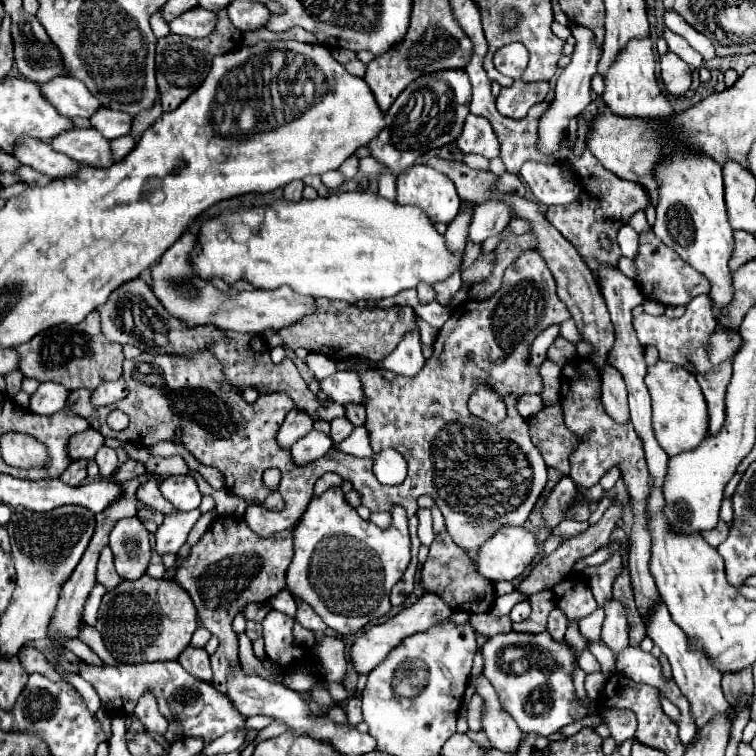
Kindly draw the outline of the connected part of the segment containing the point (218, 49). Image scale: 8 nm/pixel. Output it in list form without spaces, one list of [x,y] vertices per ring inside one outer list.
[[[225,9],[217,11],[217,29],[203,39],[189,39],[189,37],[181,37],[173,33],[169,33],[163,39],[157,39],[155,61],[157,61],[157,85],[159,85],[163,111],[177,109],[203,83],[203,79],[209,73],[213,55],[235,51],[241,45],[243,45],[243,33],[237,27],[233,27]]]

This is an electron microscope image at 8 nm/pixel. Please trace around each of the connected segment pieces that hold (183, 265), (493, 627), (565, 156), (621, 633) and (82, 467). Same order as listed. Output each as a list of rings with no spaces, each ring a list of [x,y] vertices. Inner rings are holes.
[[[185,231],[159,259],[157,265],[151,267],[153,277],[153,291],[159,297],[159,301],[173,313],[175,317],[181,317],[187,325],[201,325],[201,323],[213,323],[219,329],[231,329],[237,333],[265,333],[265,331],[281,331],[295,323],[299,323],[303,317],[313,315],[317,311],[315,299],[301,297],[299,293],[293,293],[289,287],[279,287],[273,291],[241,291],[237,293],[231,289],[229,293],[217,291],[211,283],[205,283],[197,277],[193,277],[191,265],[189,265],[189,253],[193,249],[195,235],[191,231]]]
[[[491,612],[471,614],[469,621],[477,633],[487,637],[511,631],[511,619],[507,615],[505,617],[495,617]]]
[[[567,143],[561,147],[561,153],[559,153],[559,159],[557,161],[571,161],[573,169],[577,171],[579,175],[579,181],[581,181],[581,187],[583,187],[583,193],[587,195],[589,193],[589,199],[577,199],[573,201],[571,205],[563,206],[550,206],[547,208],[546,217],[557,227],[557,231],[567,239],[571,241],[577,251],[583,255],[583,259],[587,261],[589,269],[595,273],[597,271],[597,265],[601,263],[609,263],[613,267],[617,267],[617,259],[621,257],[621,251],[617,247],[617,241],[615,241],[615,235],[619,231],[621,225],[627,223],[627,219],[639,211],[639,209],[645,209],[647,205],[647,195],[643,191],[641,185],[637,183],[631,183],[631,181],[625,181],[625,179],[619,179],[615,173],[609,173],[603,165],[599,165],[599,161],[589,153],[585,151],[583,157],[577,159],[575,163],[575,157],[573,157],[573,151],[567,147]],[[605,233],[611,241],[611,249],[603,249],[601,243],[599,243],[599,235]]]
[[[615,599],[605,605],[601,639],[613,653],[619,653],[627,647],[627,617],[625,617],[623,605]]]
[[[77,459],[73,461],[73,465],[69,465],[69,469],[61,475],[61,481],[67,485],[81,485],[81,481],[87,477],[87,461],[85,459]]]

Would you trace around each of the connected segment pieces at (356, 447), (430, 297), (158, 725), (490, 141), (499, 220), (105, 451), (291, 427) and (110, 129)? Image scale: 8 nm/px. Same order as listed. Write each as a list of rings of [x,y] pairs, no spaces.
[[[365,425],[361,427],[355,427],[353,433],[343,439],[341,443],[335,445],[335,449],[339,449],[341,453],[349,453],[349,455],[355,455],[355,457],[371,457],[373,451],[371,451],[371,445],[369,445],[369,431]]]
[[[419,283],[417,285],[417,293],[419,293],[419,303],[431,303],[437,297],[435,289],[431,285],[427,285],[427,283]]]
[[[149,693],[145,697],[141,697],[141,701],[137,703],[135,715],[143,723],[147,733],[153,733],[157,737],[165,737],[169,723],[165,721],[165,717],[161,717],[161,713],[157,709],[157,701],[153,701],[153,697],[149,697]]]
[[[469,113],[463,123],[463,129],[457,137],[457,147],[463,153],[477,153],[487,159],[499,155],[497,137],[495,137],[489,121],[485,117],[479,117],[473,113]]]
[[[487,201],[477,205],[469,223],[469,241],[483,243],[487,237],[499,235],[511,221],[511,211],[503,201]]]
[[[103,445],[103,447],[97,451],[95,461],[97,461],[97,465],[99,465],[99,475],[101,475],[103,479],[109,479],[109,477],[115,473],[117,465],[119,465],[115,449],[111,449],[111,447],[107,447],[107,445]]]
[[[293,409],[285,417],[285,421],[283,421],[283,425],[277,433],[277,445],[281,449],[291,449],[293,443],[299,441],[301,437],[305,437],[311,429],[313,429],[313,421],[307,417],[307,413],[301,413],[299,409]]]
[[[101,107],[89,117],[89,121],[91,121],[91,127],[97,129],[103,137],[115,139],[115,137],[123,137],[129,133],[133,119],[127,113]]]

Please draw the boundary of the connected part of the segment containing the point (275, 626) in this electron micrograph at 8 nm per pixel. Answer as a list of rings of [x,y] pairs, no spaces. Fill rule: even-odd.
[[[271,609],[263,621],[265,653],[269,659],[279,661],[281,667],[289,667],[295,659],[303,655],[303,649],[293,641],[293,617]]]

